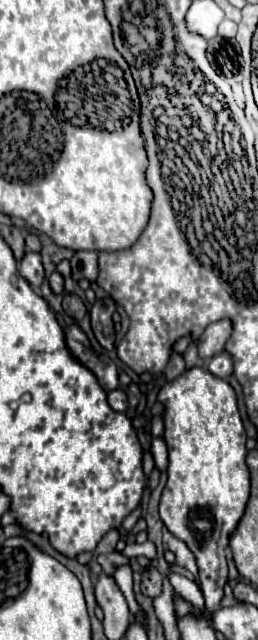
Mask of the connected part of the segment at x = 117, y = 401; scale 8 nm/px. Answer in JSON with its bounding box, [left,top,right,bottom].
[108,389,128,411]

